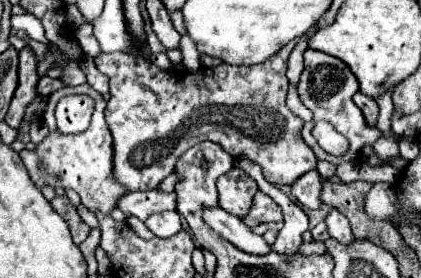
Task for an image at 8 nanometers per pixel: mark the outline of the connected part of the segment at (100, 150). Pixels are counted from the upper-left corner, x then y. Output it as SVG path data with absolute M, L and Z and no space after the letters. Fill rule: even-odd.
M88 83L80 85L80 87L62 87L58 91L54 91L48 101L46 101L46 109L42 113L44 123L48 125L48 137L36 145L34 151L20 151L20 157L24 161L24 167L28 169L30 179L34 181L34 185L38 189L42 189L44 185L50 185L52 189L56 187L64 187L64 189L74 189L80 199L82 205L92 211L92 213L110 213L116 207L116 197L122 197L122 193L126 191L120 183L114 181L112 177L112 135L110 129L104 121L104 109L106 109L106 101L104 97L94 91ZM70 93L86 93L96 101L96 109L90 121L90 127L84 133L76 133L76 135L64 135L58 131L56 121L54 121L54 107L60 101L60 97L70 95Z

